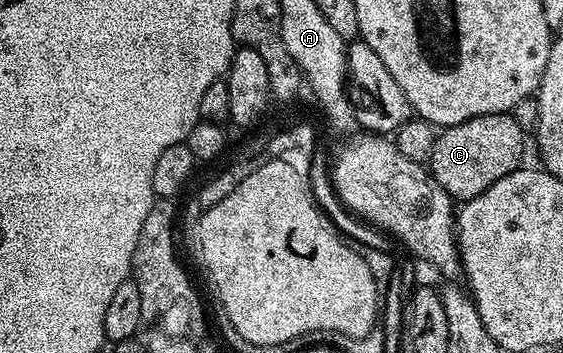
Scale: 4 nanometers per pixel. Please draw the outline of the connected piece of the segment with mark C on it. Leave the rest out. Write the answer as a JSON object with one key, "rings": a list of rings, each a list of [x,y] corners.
{"rings":[[[514,113],[486,114],[461,124],[444,126],[436,133],[433,152],[429,159],[431,177],[445,188],[456,203],[462,204],[481,196],[497,180],[520,169],[523,162],[523,131]]]}

